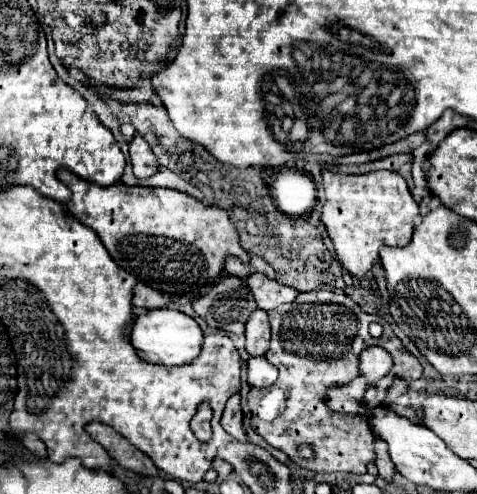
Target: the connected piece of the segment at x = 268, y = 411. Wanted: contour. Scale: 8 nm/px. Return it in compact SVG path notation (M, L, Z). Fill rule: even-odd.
M321 284L317 290L311 292L301 292L295 302L283 304L269 312L271 320L271 346L265 354L265 358L277 366L279 378L273 386L251 390L249 392L249 410L253 412L251 424L255 430L275 448L285 452L297 466L311 470L311 472L355 472L355 474L365 474L367 472L367 462L375 460L373 452L373 432L369 428L367 414L339 414L327 406L327 392L333 390L335 386L349 384L353 378L357 378L357 358L365 346L371 344L381 344L385 346L397 366L397 374L389 373L377 384L372 384L367 389L365 396L386 396L388 389L392 386L397 376L401 378L419 378L421 376L421 364L417 362L415 356L411 356L401 340L393 334L389 323L378 315L367 314L359 304L355 304L343 290L333 288L329 284ZM379 322L384 328L380 338L373 338L369 334L369 324ZM301 444L311 444L315 448L317 458L311 462L301 460L297 448Z

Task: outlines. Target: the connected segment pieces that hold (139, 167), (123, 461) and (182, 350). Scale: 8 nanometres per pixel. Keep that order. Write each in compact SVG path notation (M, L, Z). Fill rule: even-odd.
M135 134L133 140L129 142L129 156L135 176L147 178L157 172L157 156L151 152L149 144L139 134Z
M91 422L91 424L87 424L85 432L95 442L99 442L123 468L139 472L147 478L159 476L159 470L153 464L153 460L145 452L139 452L139 448L135 448L133 444L123 440L123 436L119 436L111 426L105 426L101 422Z
M157 308L149 310L143 316L137 316L135 328L131 334L131 342L137 350L137 354L151 362L151 364L163 364L163 366L185 366L193 362L201 350L203 350L203 330L197 324L195 318L169 308Z

